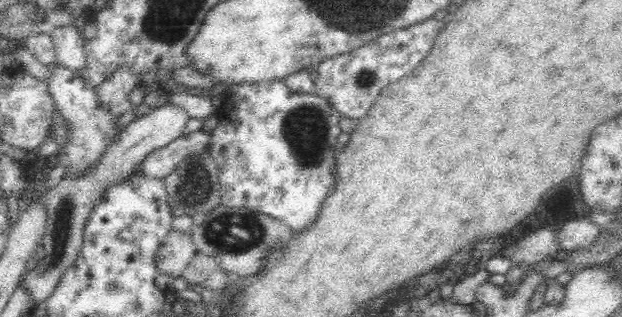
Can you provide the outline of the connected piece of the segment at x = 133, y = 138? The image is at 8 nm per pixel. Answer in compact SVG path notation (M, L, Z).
M167 104L154 108L150 113L132 120L122 131L114 143L110 143L96 161L92 161L84 169L70 170L67 176L50 187L42 196L44 206L44 231L40 244L46 250L43 263L37 263L36 267L29 272L24 282L30 288L36 301L46 299L58 277L64 269L68 269L83 246L84 230L88 218L95 205L108 194L107 191L115 185L122 183L136 168L136 165L146 157L147 153L174 141L182 135L183 128L190 115L180 109L176 104Z

